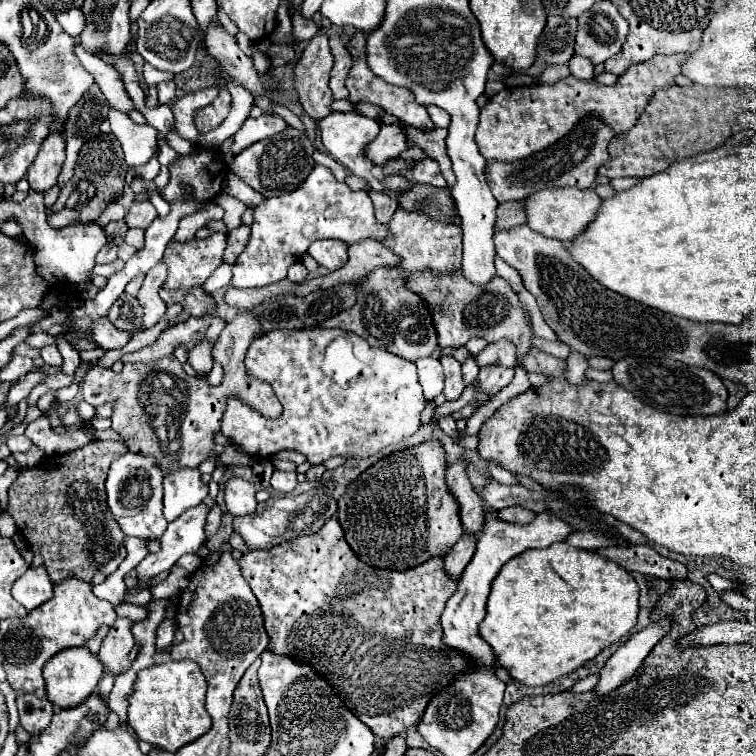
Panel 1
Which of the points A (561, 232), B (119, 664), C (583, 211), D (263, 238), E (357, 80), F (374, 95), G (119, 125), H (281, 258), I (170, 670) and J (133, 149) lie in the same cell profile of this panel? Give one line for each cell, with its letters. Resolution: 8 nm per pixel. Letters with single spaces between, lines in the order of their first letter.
A C
B
D H
E F
G J
I

